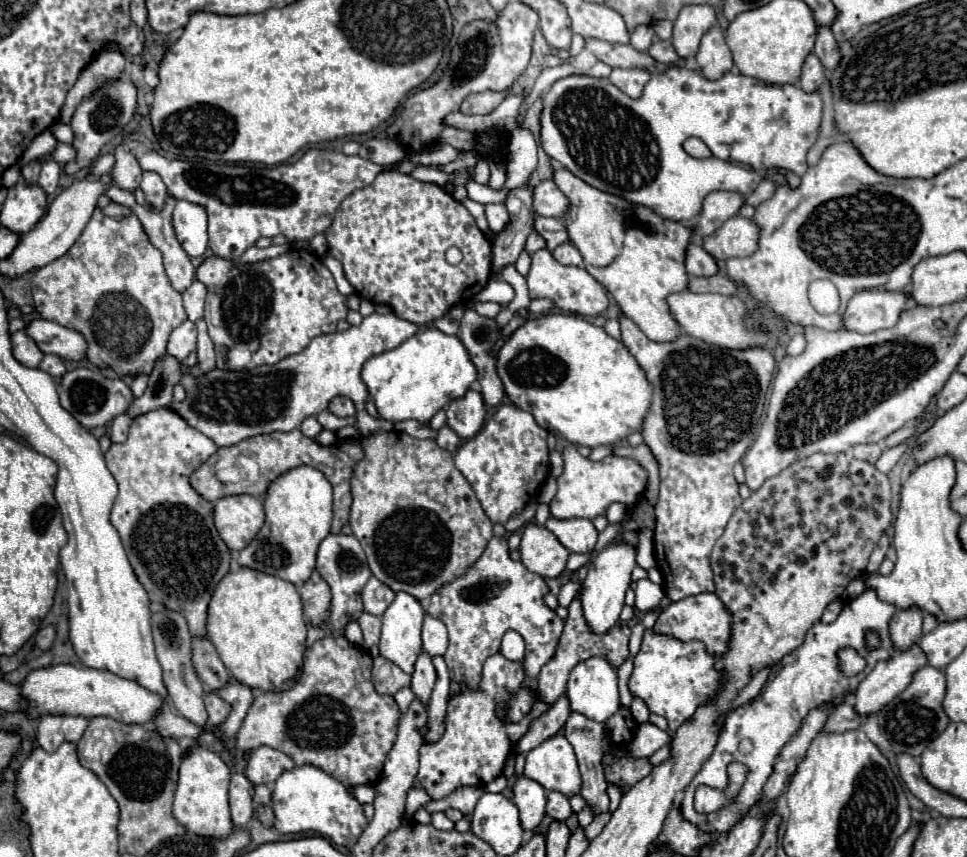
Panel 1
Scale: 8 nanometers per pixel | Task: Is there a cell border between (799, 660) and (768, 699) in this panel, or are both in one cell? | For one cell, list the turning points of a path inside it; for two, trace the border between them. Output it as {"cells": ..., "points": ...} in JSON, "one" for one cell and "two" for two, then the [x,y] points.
{"cells":"one","points":[[788,681]]}

